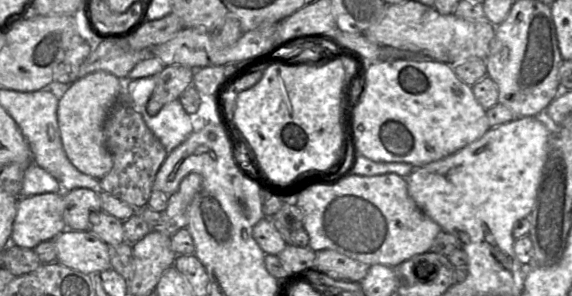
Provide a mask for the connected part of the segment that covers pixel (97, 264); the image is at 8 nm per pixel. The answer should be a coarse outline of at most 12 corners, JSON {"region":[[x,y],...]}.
{"region":[[90,231],[54,239],[57,262],[93,274],[111,268],[108,244]]}

